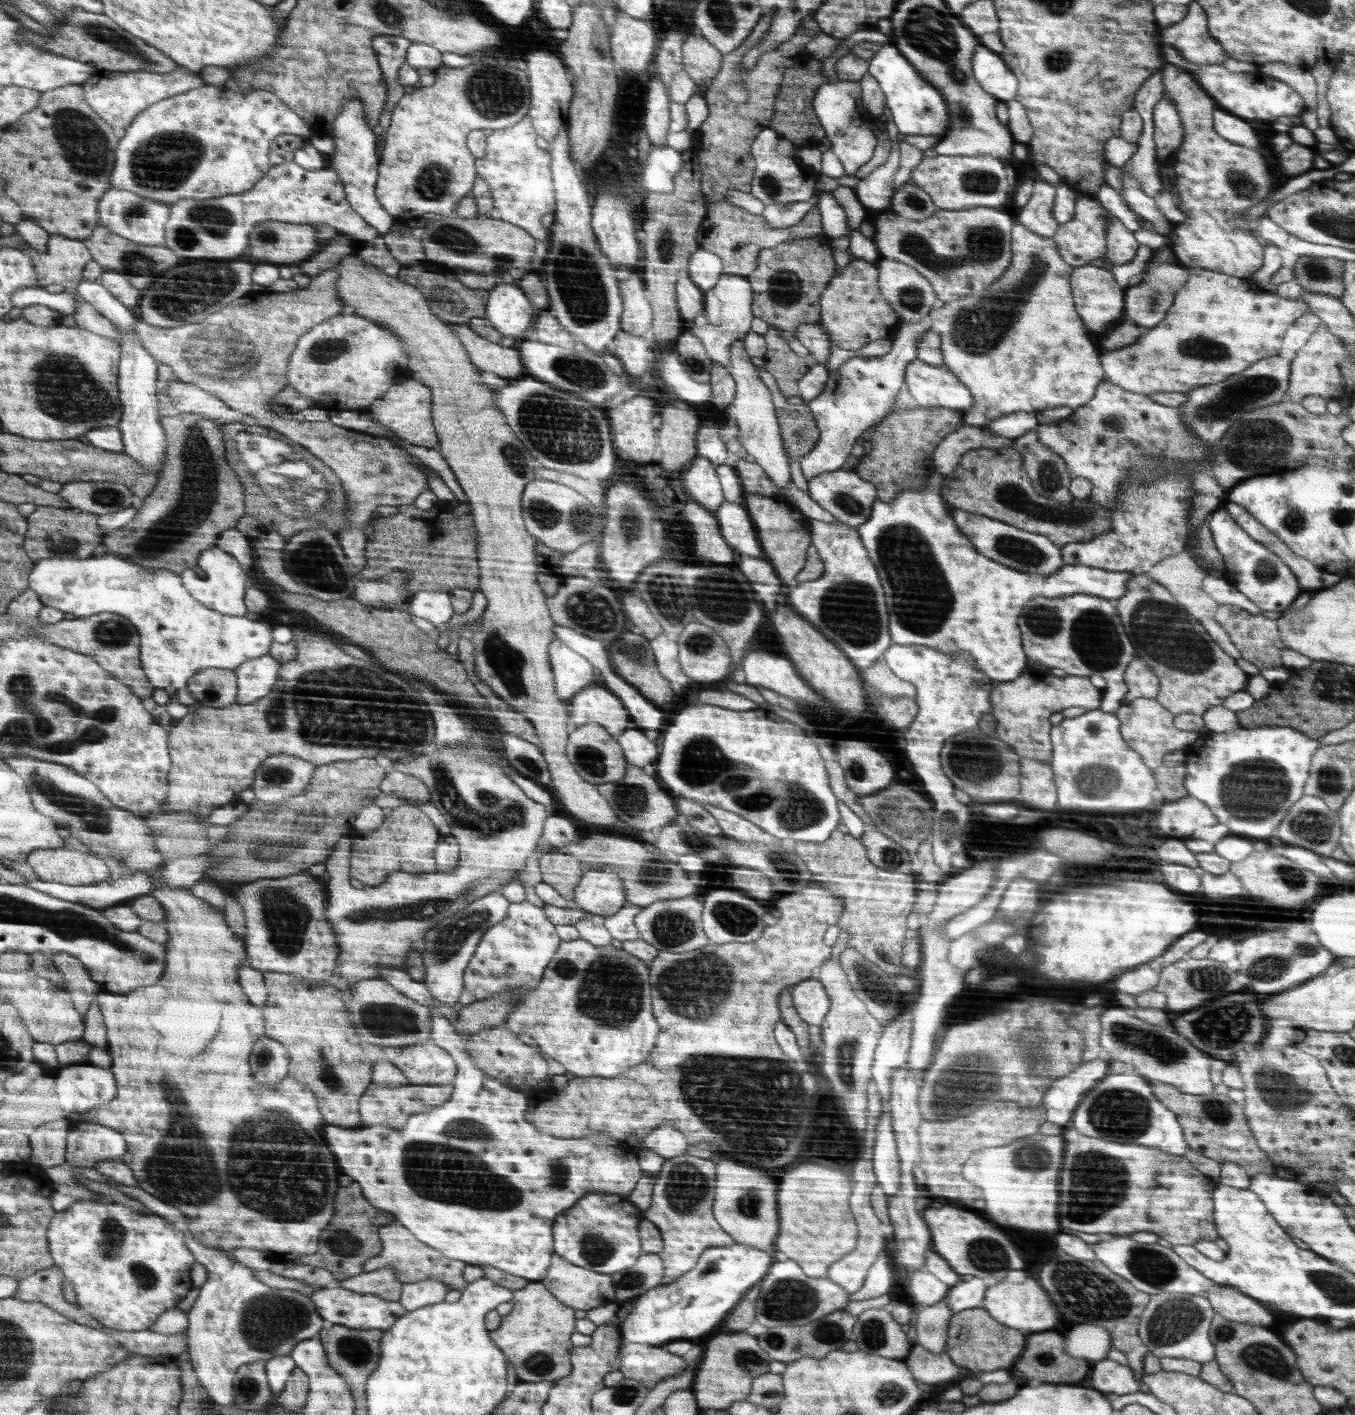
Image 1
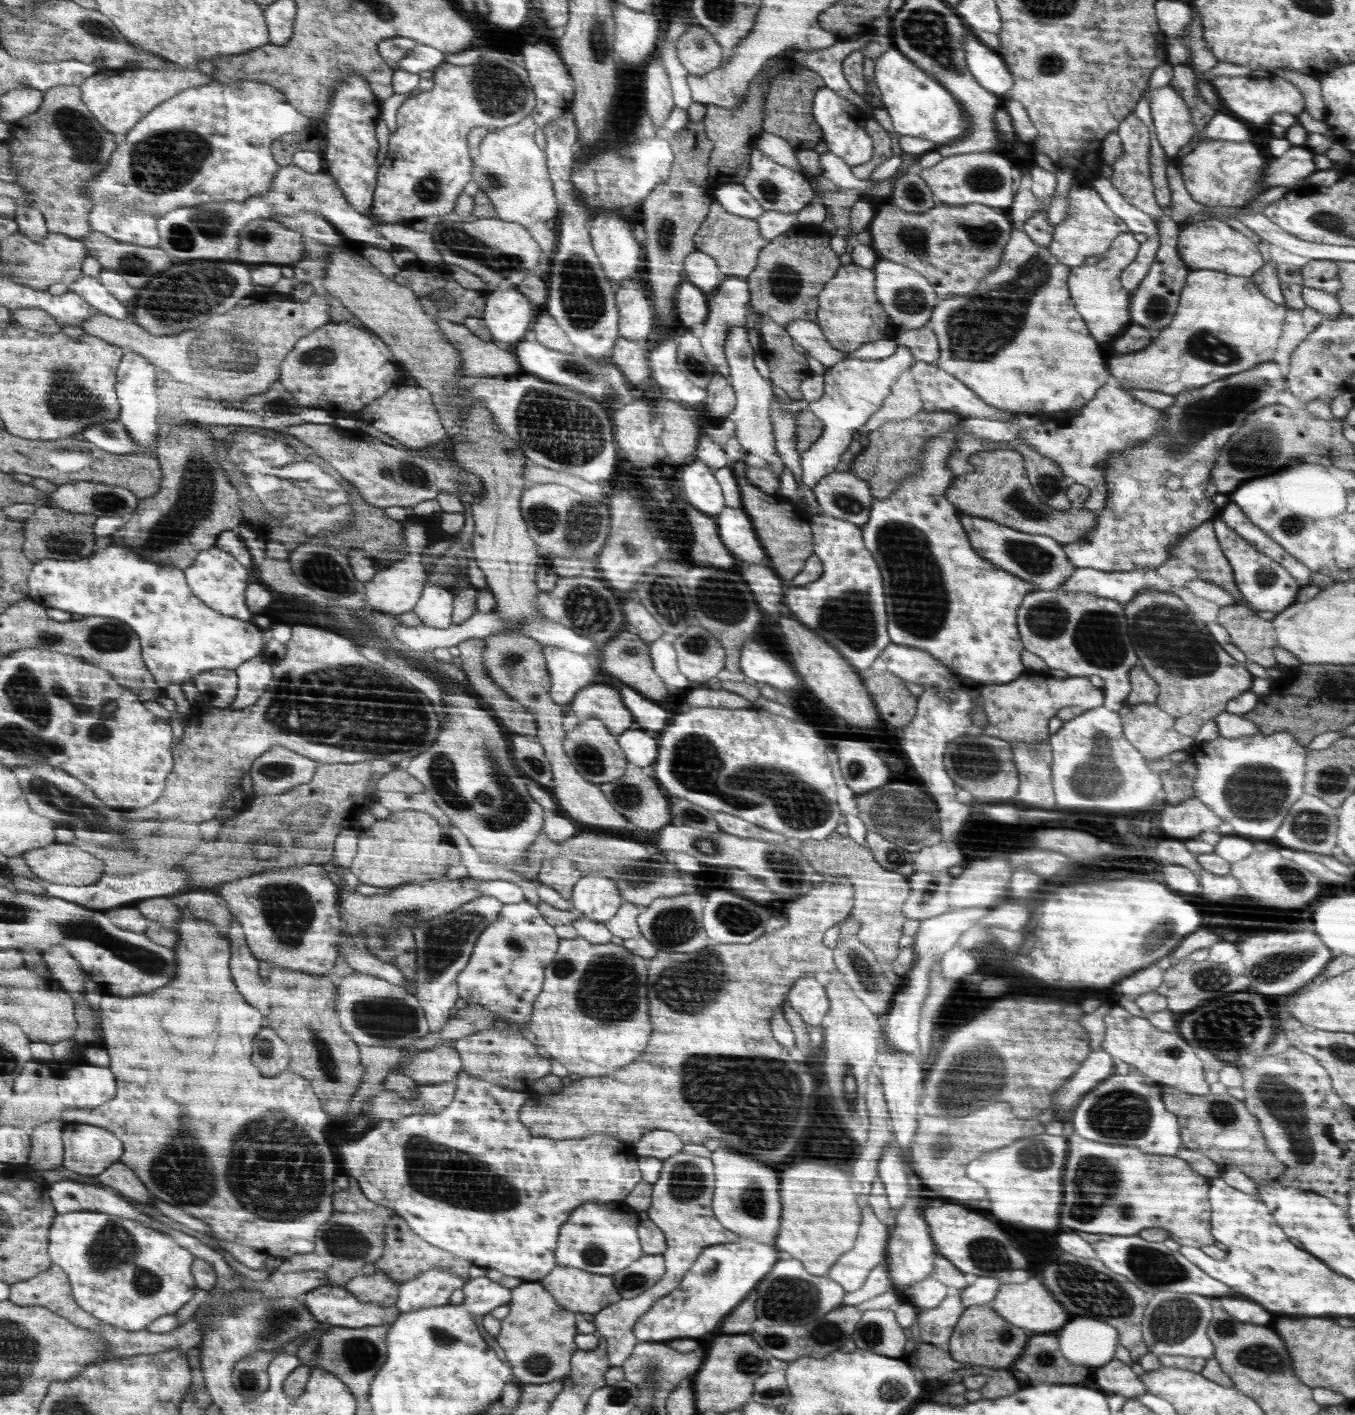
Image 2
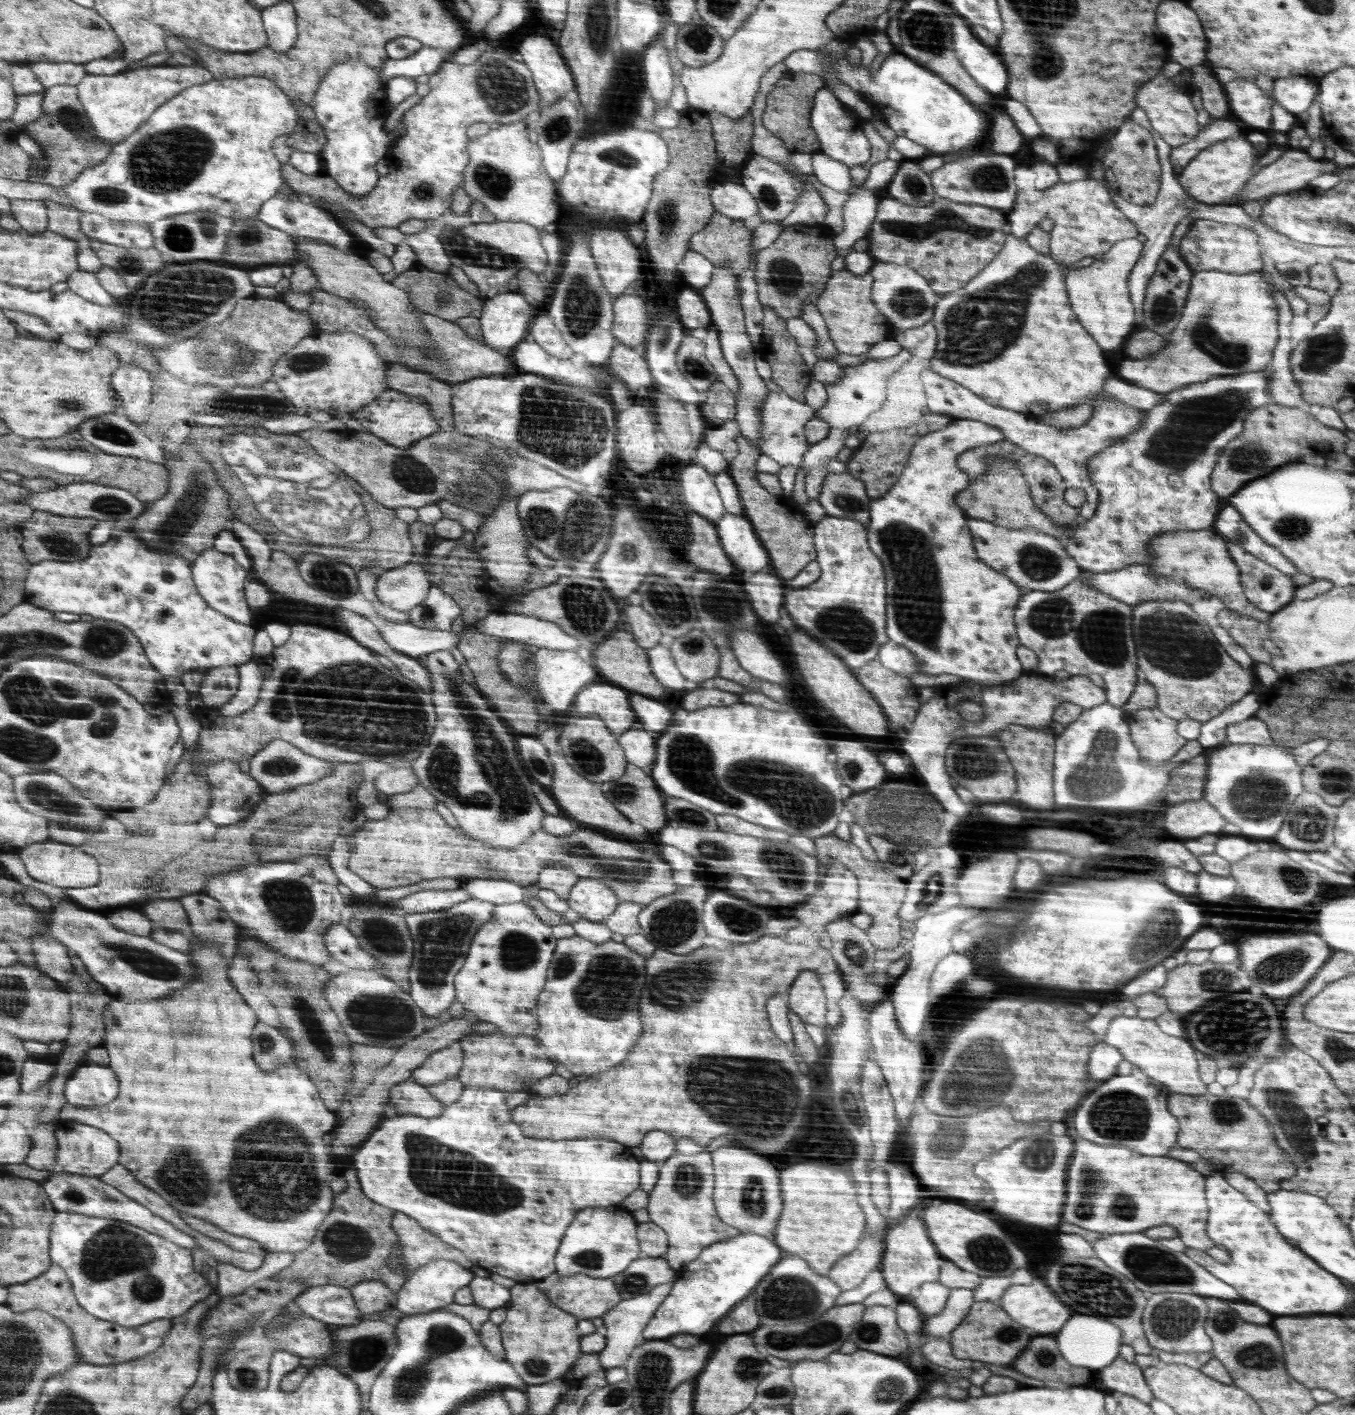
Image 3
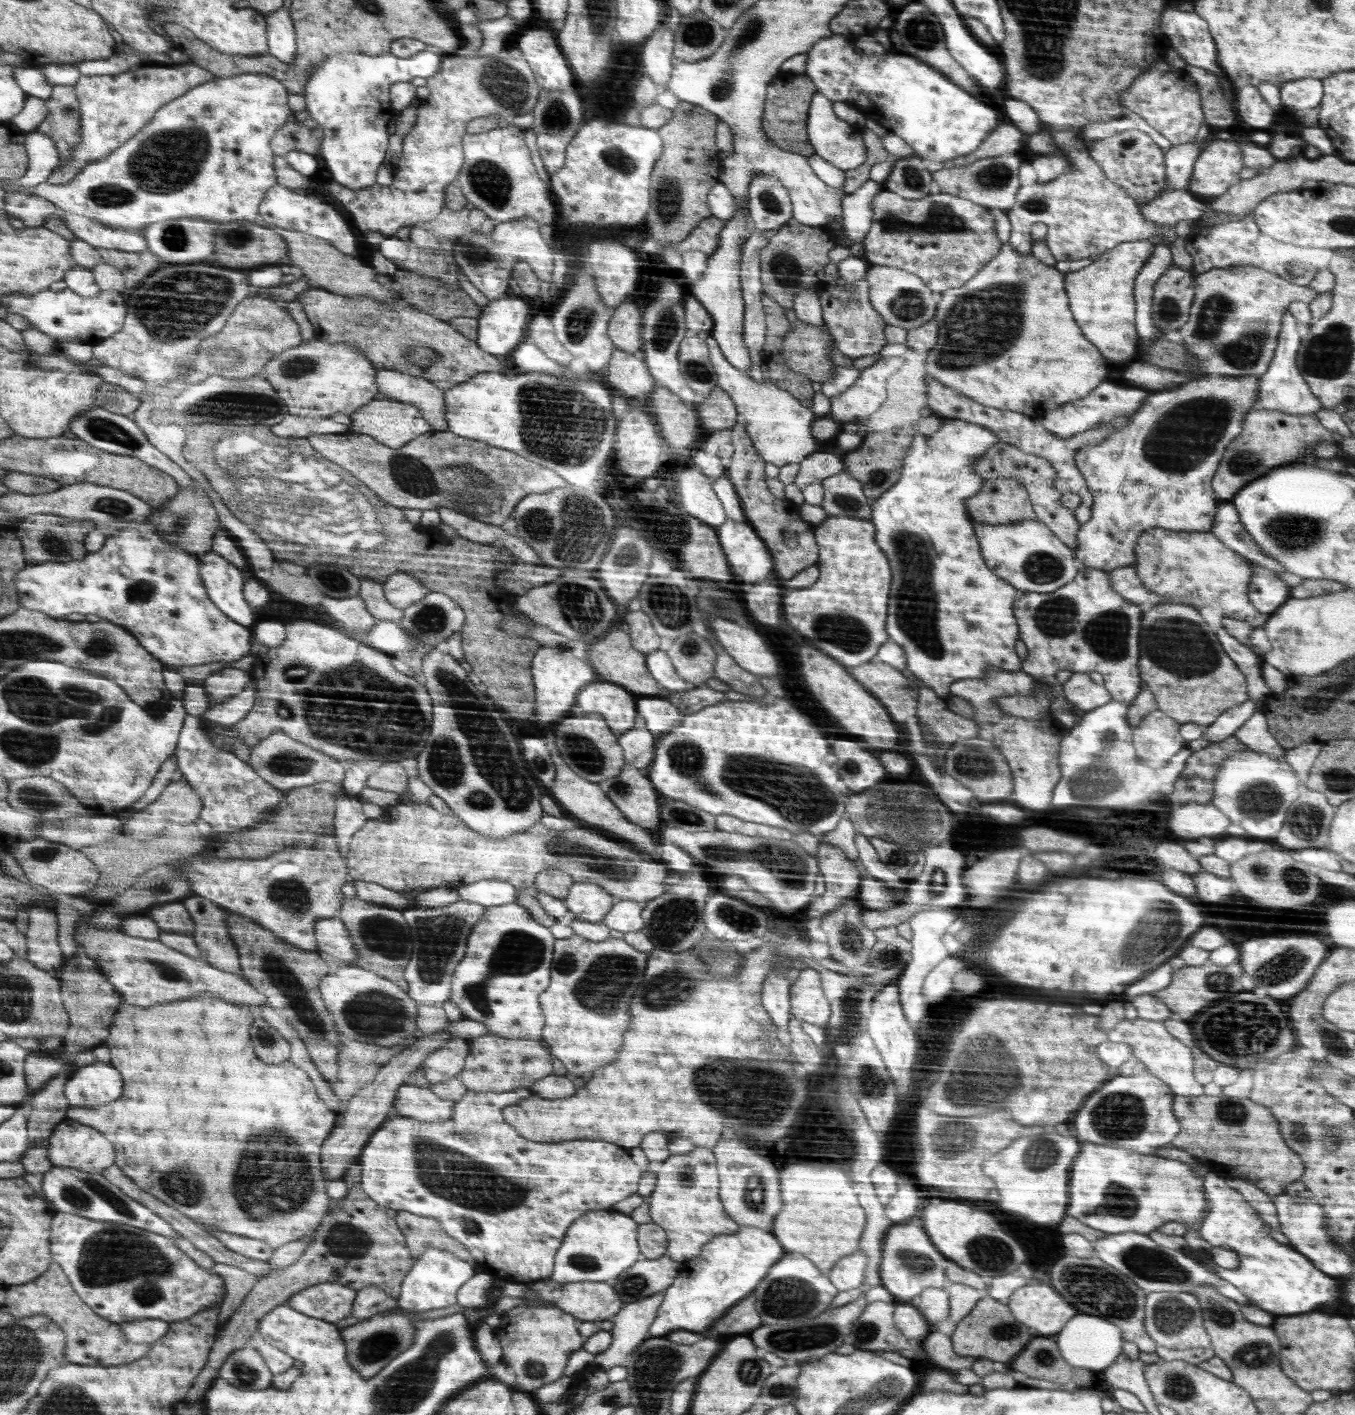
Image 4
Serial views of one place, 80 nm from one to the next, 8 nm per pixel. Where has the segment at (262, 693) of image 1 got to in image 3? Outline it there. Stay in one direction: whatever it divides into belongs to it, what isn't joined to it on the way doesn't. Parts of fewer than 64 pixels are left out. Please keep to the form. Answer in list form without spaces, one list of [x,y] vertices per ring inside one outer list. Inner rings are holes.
[[[249,660],[237,667],[239,687],[237,693],[224,706],[218,707],[221,715],[231,717],[250,711],[259,702],[265,682],[265,666],[259,660]]]

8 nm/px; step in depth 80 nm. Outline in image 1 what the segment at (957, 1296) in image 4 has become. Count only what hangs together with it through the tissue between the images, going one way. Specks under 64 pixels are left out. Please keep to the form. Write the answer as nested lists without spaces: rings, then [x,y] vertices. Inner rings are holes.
[[[942,1300],[932,1306],[917,1309],[916,1340],[917,1344],[934,1354],[944,1353],[947,1346],[947,1328],[953,1317],[951,1308]]]

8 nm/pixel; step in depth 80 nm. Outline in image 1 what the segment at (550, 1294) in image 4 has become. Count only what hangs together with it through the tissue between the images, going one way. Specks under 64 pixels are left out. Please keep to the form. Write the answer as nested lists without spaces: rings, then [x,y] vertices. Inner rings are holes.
[[[554,1254],[546,1278],[541,1284],[559,1301],[574,1310],[590,1310],[616,1302],[614,1278],[609,1273],[600,1274],[581,1268]]]

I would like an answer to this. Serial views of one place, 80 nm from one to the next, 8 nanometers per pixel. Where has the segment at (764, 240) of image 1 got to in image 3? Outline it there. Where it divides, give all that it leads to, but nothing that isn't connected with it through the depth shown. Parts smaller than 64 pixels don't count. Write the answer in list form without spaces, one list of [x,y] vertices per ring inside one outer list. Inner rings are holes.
[[[715,211],[707,226],[692,235],[689,250],[699,252],[702,256],[707,257],[713,266],[726,266],[726,269],[734,271],[740,277],[750,266],[748,263],[750,263],[753,249],[752,237],[753,233],[744,225],[743,220],[731,219],[728,215]]]

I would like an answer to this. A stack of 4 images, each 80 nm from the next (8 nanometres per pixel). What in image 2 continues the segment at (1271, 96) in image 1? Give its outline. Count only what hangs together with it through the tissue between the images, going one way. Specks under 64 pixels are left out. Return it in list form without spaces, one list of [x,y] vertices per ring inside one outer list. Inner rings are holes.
[[[1275,74],[1268,77],[1259,78],[1254,76],[1219,76],[1211,80],[1211,85],[1215,88],[1215,93],[1222,104],[1238,114],[1240,118],[1254,122],[1254,124],[1264,124],[1271,120],[1277,112],[1288,112],[1299,115],[1305,111],[1303,93],[1291,82],[1278,78]]]

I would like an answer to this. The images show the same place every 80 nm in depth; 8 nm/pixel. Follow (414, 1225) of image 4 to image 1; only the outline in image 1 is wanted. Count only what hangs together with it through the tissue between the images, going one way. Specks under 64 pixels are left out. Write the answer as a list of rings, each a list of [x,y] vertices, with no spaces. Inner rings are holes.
[[[394,1220],[390,1225],[382,1226],[379,1230],[379,1236],[383,1244],[382,1252],[366,1262],[363,1269],[366,1272],[392,1268],[393,1273],[396,1273],[397,1279],[402,1284],[433,1278],[446,1283],[450,1291],[454,1290],[462,1293],[466,1289],[467,1283],[462,1276],[462,1271],[466,1268],[466,1262],[446,1257],[437,1249],[418,1241],[398,1220]]]

